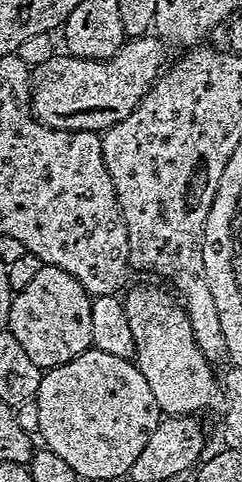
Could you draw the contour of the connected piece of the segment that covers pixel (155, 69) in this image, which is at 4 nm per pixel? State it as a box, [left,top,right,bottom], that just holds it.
[30,35,169,133]

